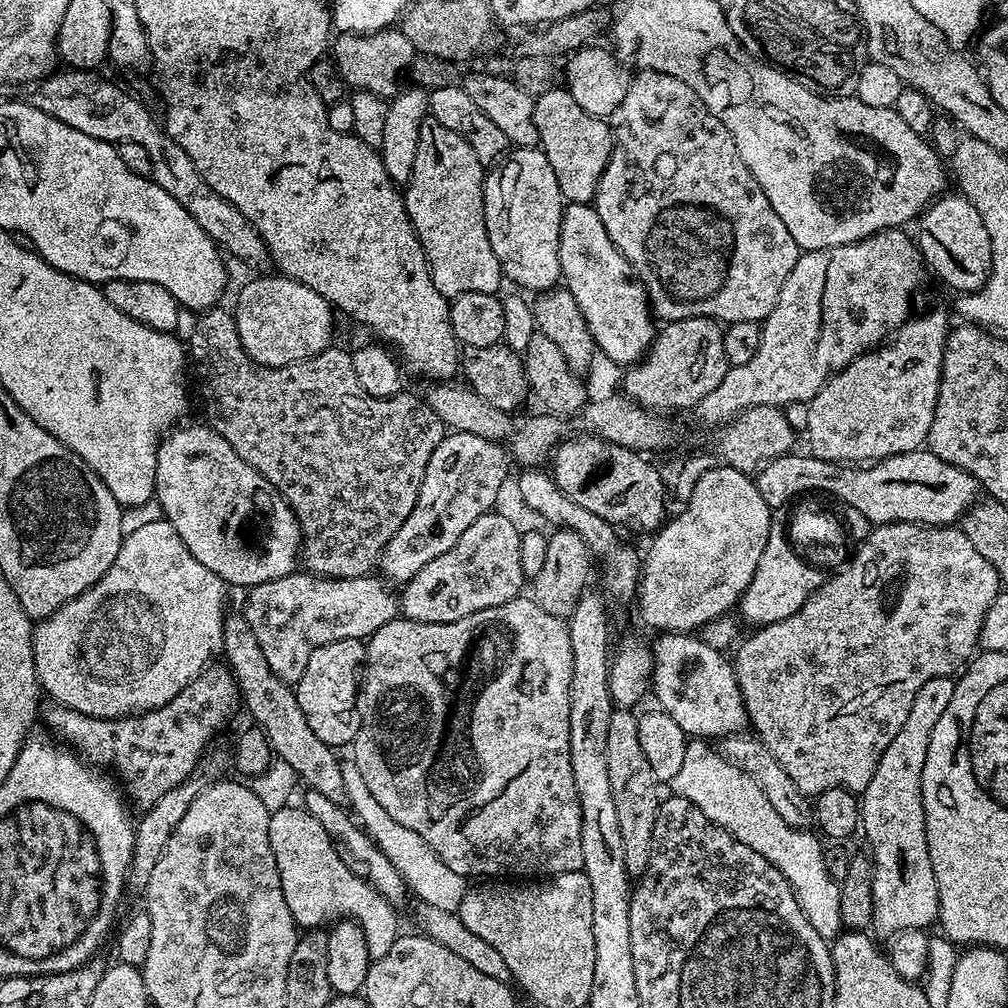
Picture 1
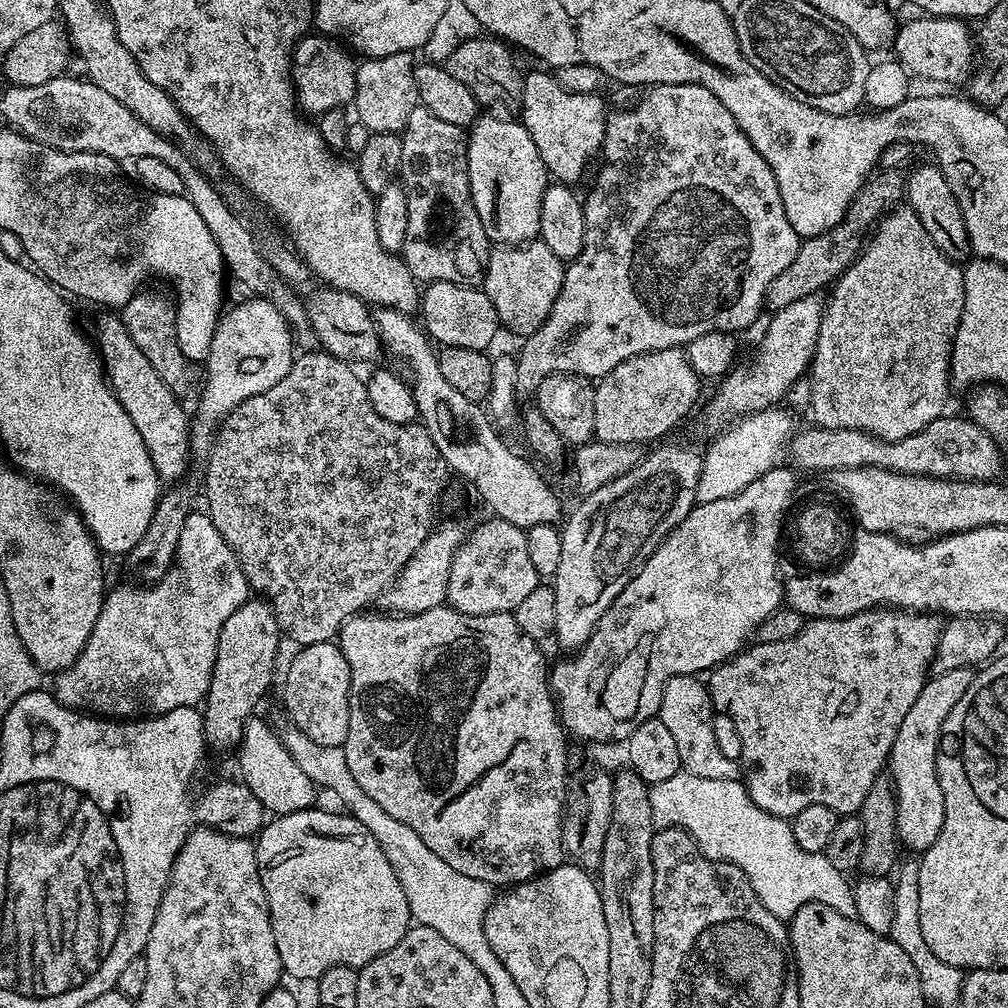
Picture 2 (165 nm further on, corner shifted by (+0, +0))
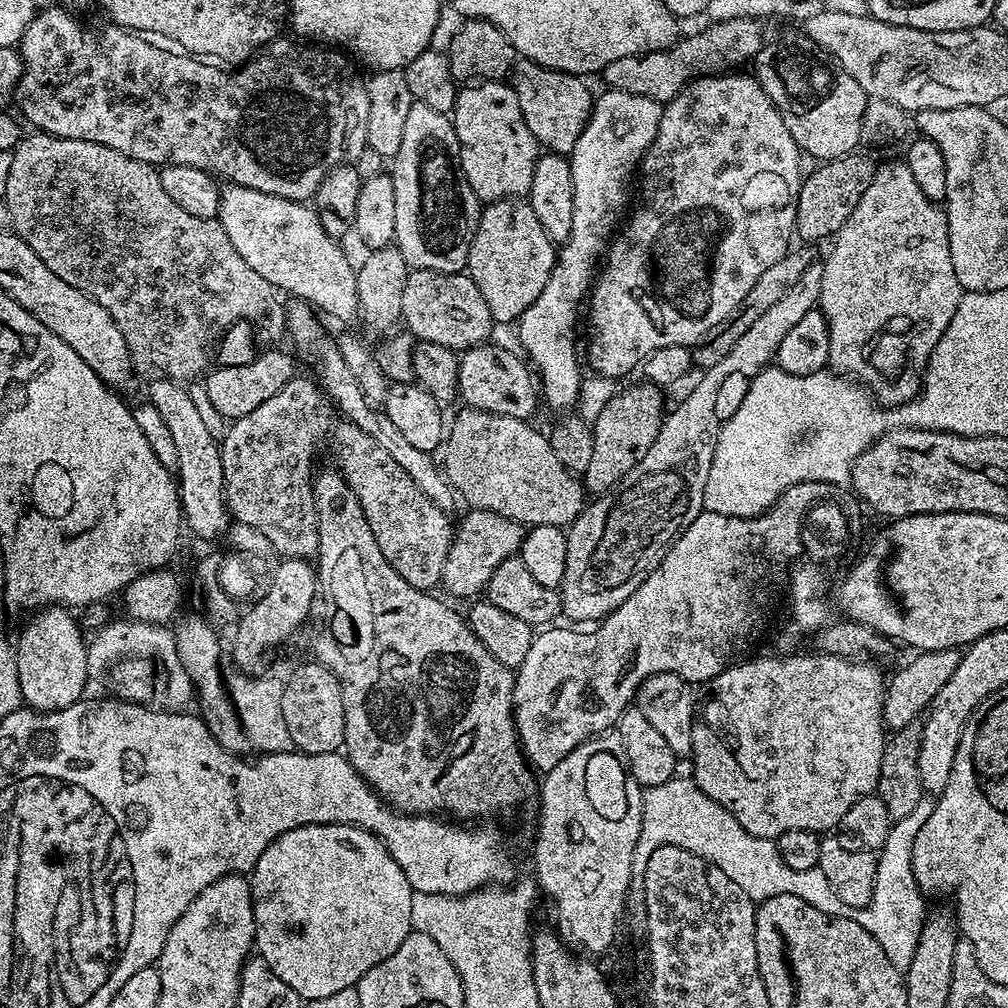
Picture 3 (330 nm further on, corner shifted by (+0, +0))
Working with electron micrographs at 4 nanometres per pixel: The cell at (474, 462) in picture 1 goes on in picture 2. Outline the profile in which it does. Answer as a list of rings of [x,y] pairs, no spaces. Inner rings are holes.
[[[653,84],[648,92],[633,108],[624,108],[607,117],[604,121],[604,142],[602,157],[604,165],[588,192],[583,197],[584,206],[584,248],[564,269],[564,285],[558,290],[558,298],[554,298],[554,306],[542,326],[534,330],[534,334],[523,337],[524,344],[516,356],[516,391],[521,397],[531,397],[536,388],[555,372],[565,372],[568,376],[586,376],[601,378],[619,363],[642,355],[644,352],[666,350],[687,346],[699,335],[710,331],[739,333],[739,328],[748,328],[760,316],[760,308],[765,307],[766,290],[770,290],[770,282],[794,262],[794,254],[800,249],[801,236],[790,226],[790,218],[786,218],[786,210],[782,206],[782,194],[778,190],[778,182],[770,170],[770,166],[754,150],[754,146],[746,138],[746,134],[734,122],[734,116],[710,90],[697,84]]]

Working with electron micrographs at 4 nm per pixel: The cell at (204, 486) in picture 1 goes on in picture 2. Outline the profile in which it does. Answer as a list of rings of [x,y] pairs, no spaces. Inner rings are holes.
[[[116,314],[104,315],[108,316],[102,317],[96,328],[95,343],[111,390],[122,410],[130,414],[130,422],[134,422],[138,434],[142,434],[142,442],[146,442],[146,450],[154,462],[157,476],[164,482],[180,480],[184,476],[184,467],[190,461],[189,413],[187,416],[183,406],[176,401],[177,393],[168,388],[162,378],[158,378],[158,370],[150,366],[146,354],[134,346],[123,319]]]

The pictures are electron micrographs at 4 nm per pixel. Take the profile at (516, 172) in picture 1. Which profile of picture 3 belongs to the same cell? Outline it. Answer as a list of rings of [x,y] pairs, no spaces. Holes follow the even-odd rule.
[[[485,80],[461,87],[450,119],[460,143],[464,177],[478,199],[491,202],[527,197],[530,182],[534,182],[538,145],[522,118],[522,106],[518,106],[518,94],[511,83]]]

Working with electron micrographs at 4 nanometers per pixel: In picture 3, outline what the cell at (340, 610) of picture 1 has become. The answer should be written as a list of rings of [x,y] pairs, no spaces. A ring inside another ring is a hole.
[[[472,508],[455,525],[452,545],[442,570],[442,588],[452,596],[476,596],[487,589],[490,578],[506,558],[519,553],[525,525],[485,508]]]

